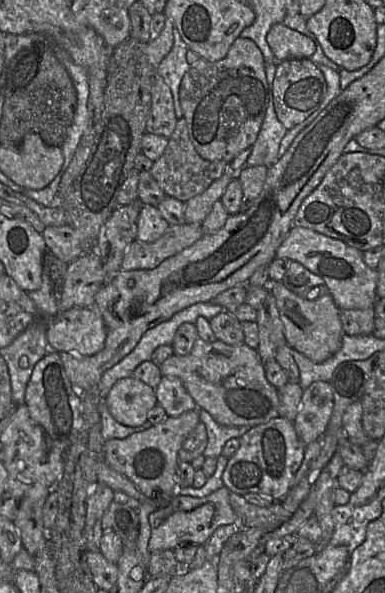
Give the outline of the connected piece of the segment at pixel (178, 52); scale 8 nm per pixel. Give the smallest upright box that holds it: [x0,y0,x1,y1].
[156,25,189,119]

